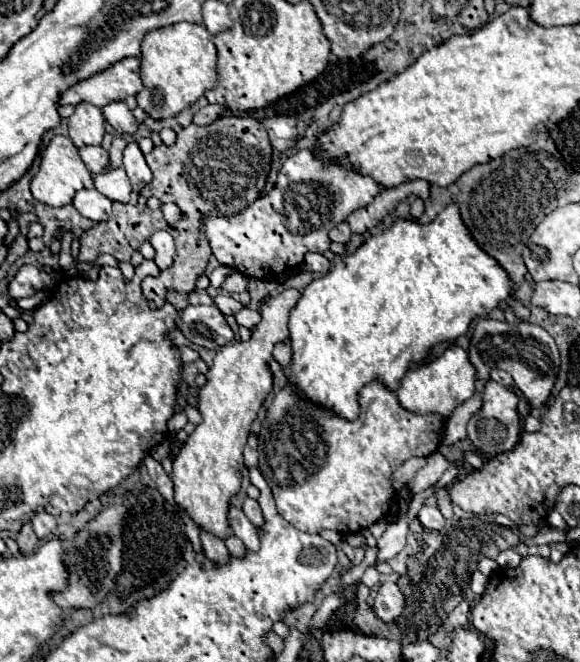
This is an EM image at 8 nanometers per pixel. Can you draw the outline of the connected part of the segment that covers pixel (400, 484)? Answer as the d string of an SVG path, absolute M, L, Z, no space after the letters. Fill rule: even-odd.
M419 457L407 459L407 461L393 473L393 477L391 477L391 487L393 487L393 491L399 493L399 491L407 485L407 481L413 479L413 475L417 473L417 469L423 467L423 465L425 465L425 459L419 459Z

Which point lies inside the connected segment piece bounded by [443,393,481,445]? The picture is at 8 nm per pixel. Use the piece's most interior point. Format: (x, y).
(455, 430)

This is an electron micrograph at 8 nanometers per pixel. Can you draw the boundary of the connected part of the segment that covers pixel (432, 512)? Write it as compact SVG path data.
M423 505L421 511L417 513L417 519L427 529L443 529L443 525L445 525L441 511L437 507L431 507L431 505Z

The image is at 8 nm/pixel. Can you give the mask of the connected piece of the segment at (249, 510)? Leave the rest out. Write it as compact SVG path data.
M245 497L245 501L243 501L243 511L245 511L247 519L249 519L255 527L261 527L261 523L263 523L263 515L261 515L261 507L259 507L259 503L257 503L255 499Z

